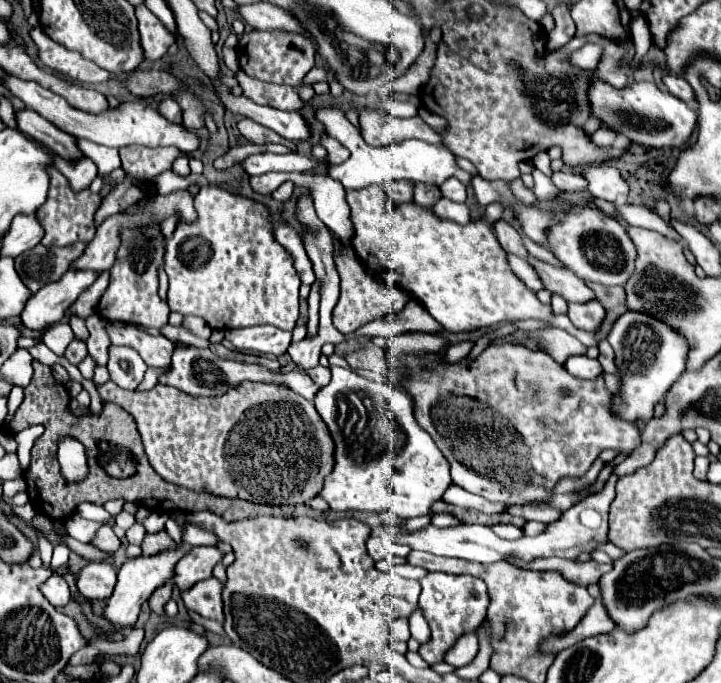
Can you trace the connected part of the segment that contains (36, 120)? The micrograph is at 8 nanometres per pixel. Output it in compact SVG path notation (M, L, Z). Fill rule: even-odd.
M22 110L16 114L16 122L18 128L26 134L30 134L32 138L36 138L38 142L42 142L46 148L54 150L54 154L62 156L62 158L70 158L70 160L78 160L82 158L82 152L76 148L76 140L74 136L58 130L52 122L48 122L46 118L42 118L40 114L36 114L34 110Z

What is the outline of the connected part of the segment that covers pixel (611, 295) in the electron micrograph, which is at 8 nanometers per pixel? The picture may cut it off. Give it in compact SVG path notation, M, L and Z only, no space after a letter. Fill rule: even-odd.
M590 284L590 286L594 288L596 298L600 298L600 302L606 302L606 322L602 322L598 330L594 330L596 340L600 340L600 338L606 338L616 318L628 310L626 294L624 294L624 286L602 286L602 284Z

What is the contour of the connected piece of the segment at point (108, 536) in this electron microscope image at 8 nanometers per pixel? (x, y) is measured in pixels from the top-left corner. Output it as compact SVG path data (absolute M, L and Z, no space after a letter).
M108 526L99 528L92 544L100 550L110 552L116 551L121 546L121 542L117 538L113 529Z

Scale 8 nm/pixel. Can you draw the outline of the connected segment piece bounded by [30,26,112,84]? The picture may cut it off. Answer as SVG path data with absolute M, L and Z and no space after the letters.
M40 26L32 28L30 36L32 36L34 44L38 46L38 56L40 56L42 64L48 66L50 70L64 74L70 80L84 82L84 84L100 84L100 82L108 82L112 78L110 72L106 72L106 70L98 68L94 62L82 58L82 54L70 52L70 50L62 48L58 42L54 42L52 38L48 38Z

